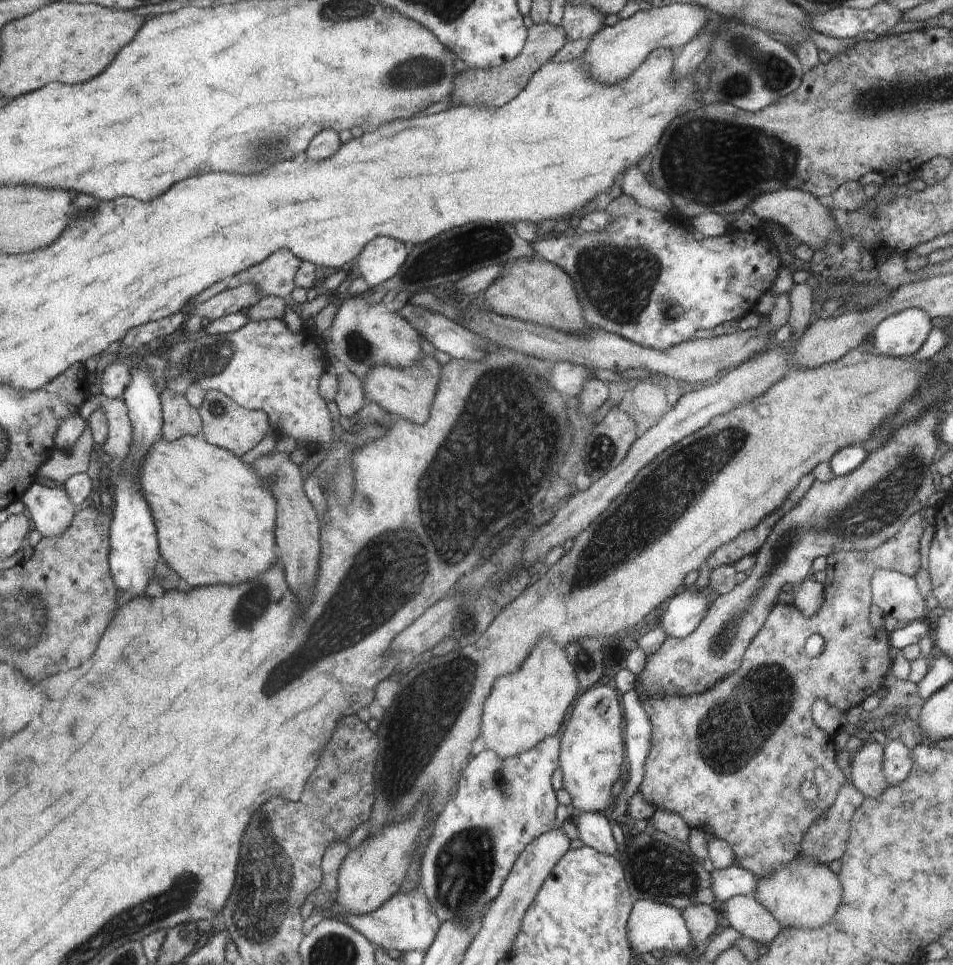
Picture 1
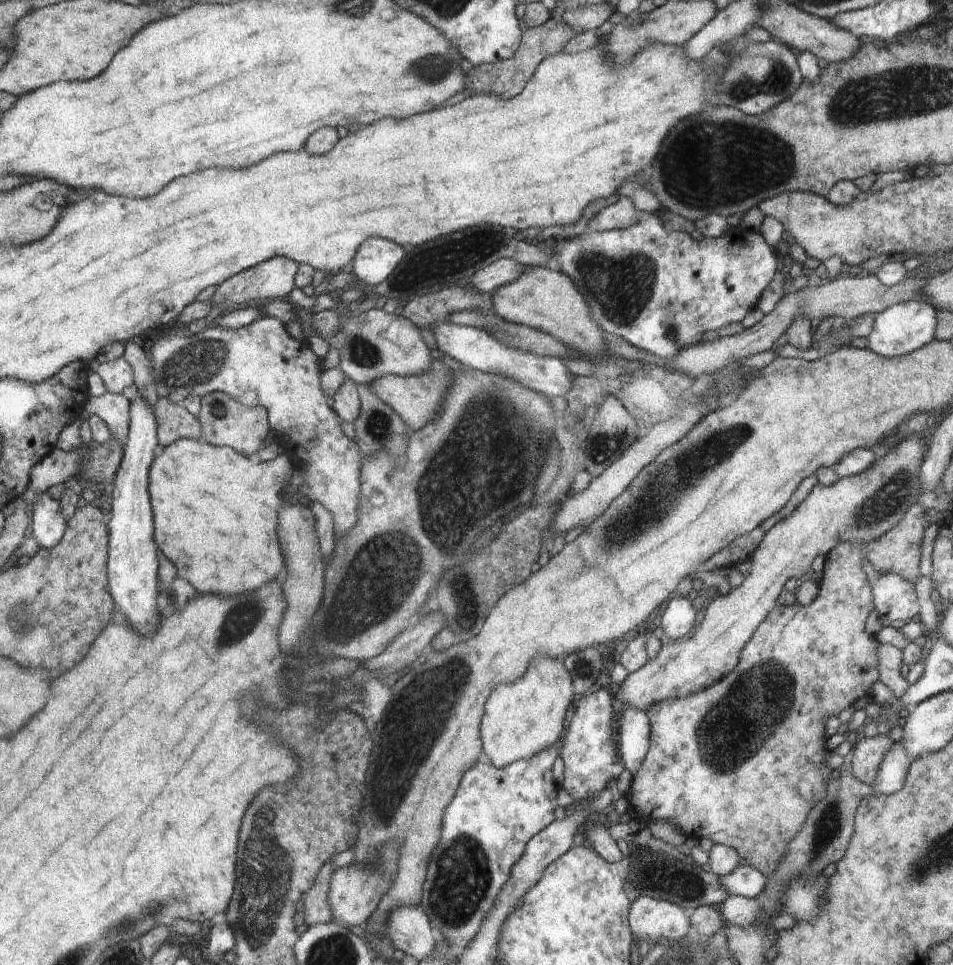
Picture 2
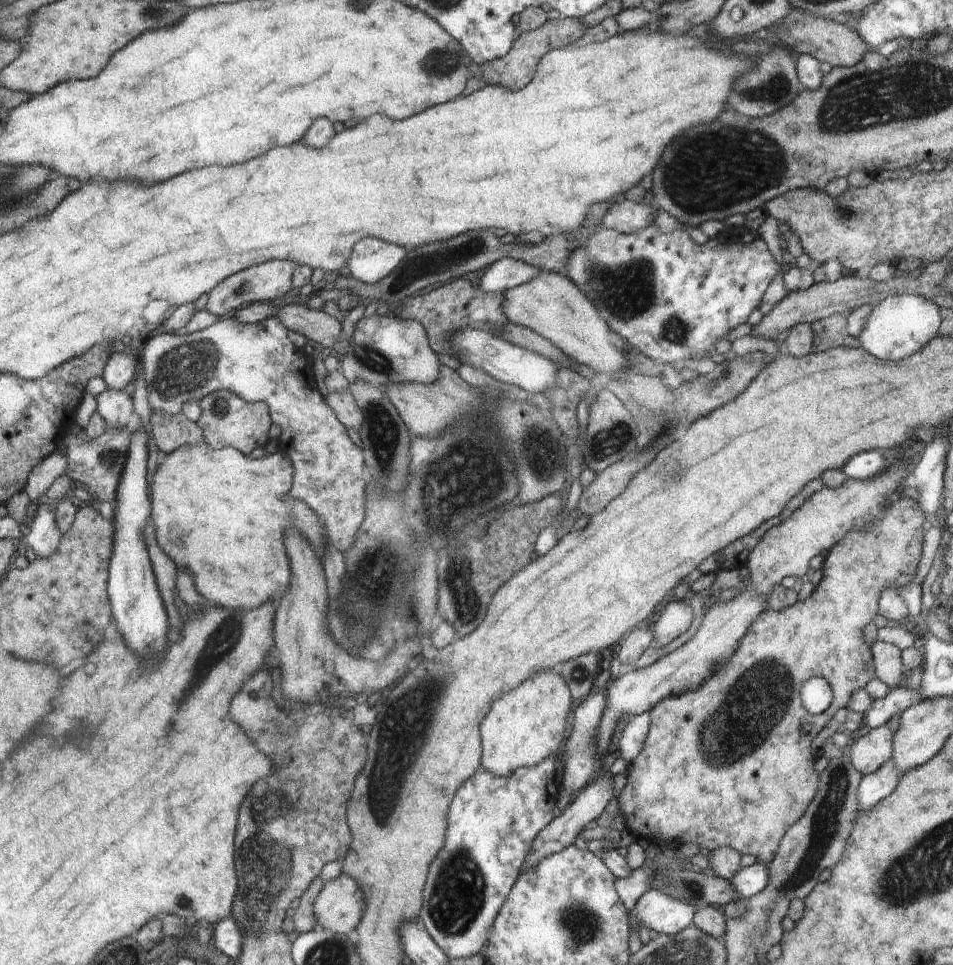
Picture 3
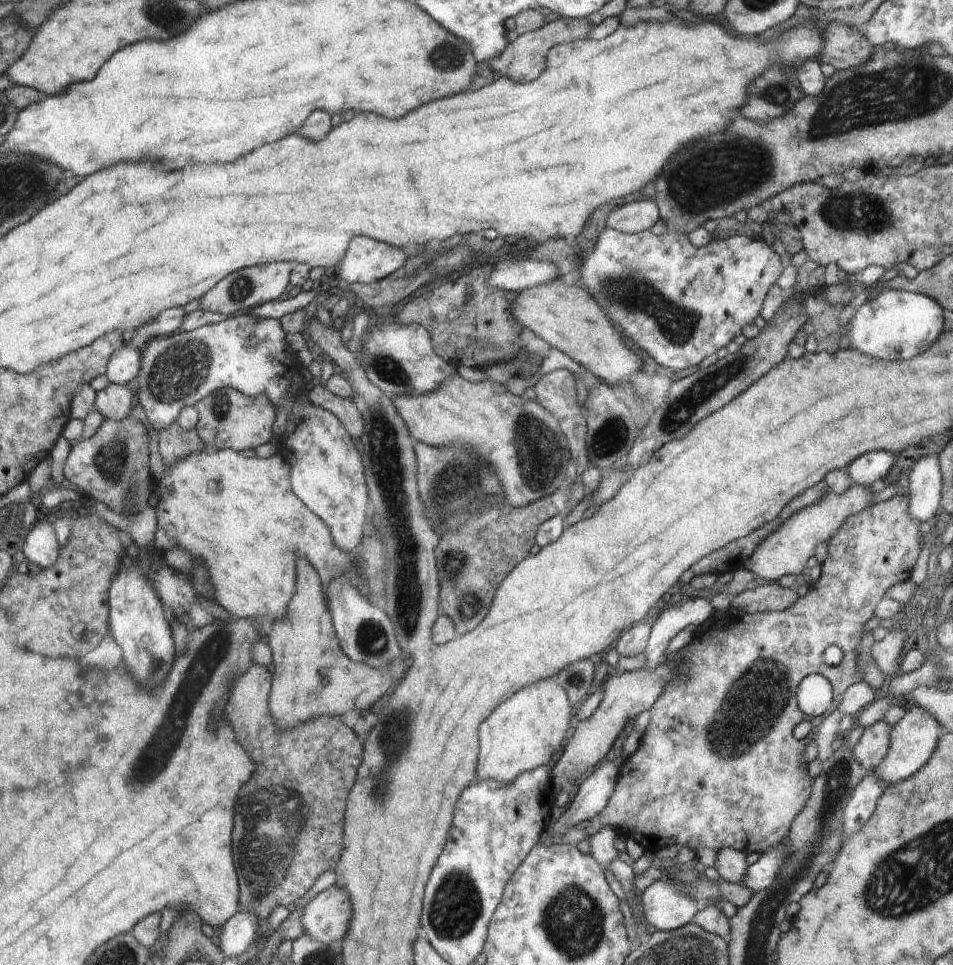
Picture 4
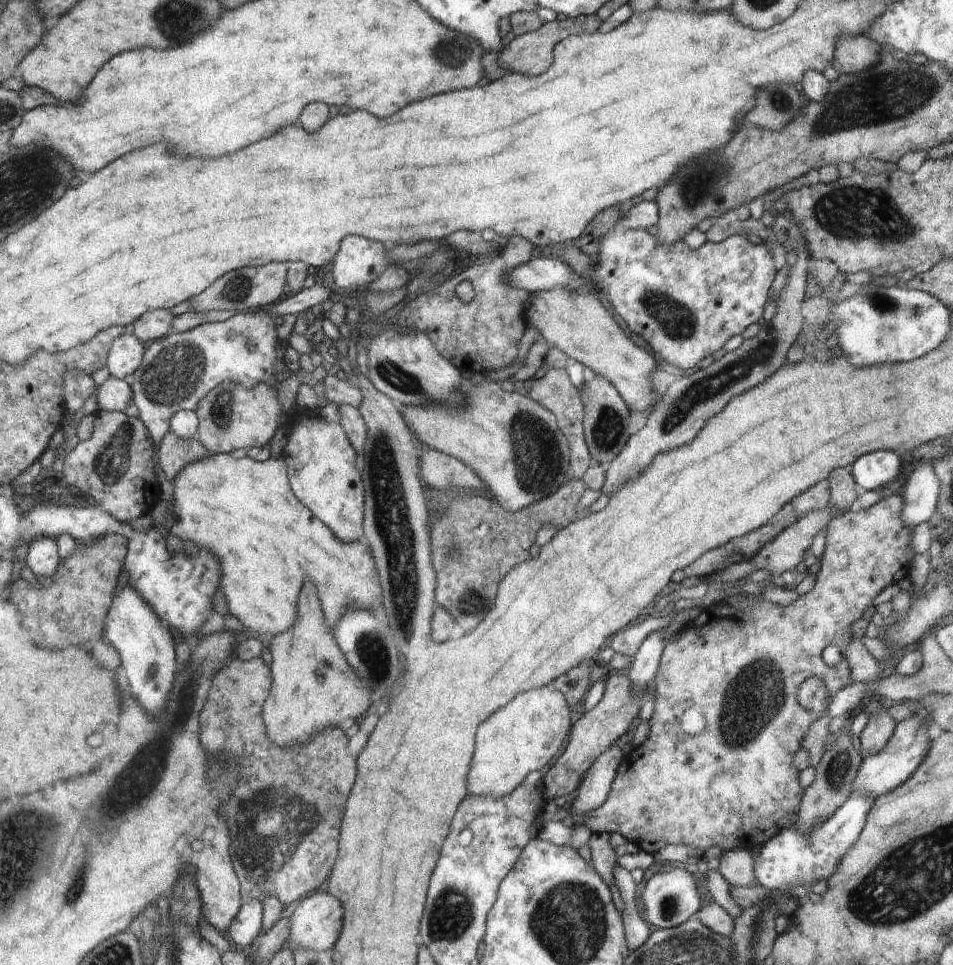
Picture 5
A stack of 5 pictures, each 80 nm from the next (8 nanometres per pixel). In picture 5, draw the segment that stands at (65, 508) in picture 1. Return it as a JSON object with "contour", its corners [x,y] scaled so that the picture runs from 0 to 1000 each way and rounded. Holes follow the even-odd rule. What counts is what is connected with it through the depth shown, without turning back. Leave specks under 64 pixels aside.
{"contour":[[[40,556],[29,565],[25,585],[30,587],[37,597],[55,597],[65,579],[61,576],[59,560],[55,556]]]}

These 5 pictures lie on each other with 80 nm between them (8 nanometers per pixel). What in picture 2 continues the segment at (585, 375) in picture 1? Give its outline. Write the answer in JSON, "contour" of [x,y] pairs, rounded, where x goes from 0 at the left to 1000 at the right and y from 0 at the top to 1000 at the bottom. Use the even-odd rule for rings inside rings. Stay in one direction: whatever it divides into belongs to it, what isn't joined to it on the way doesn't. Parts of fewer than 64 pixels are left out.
{"contour":[[[470,333],[454,338],[453,345],[458,351],[459,362],[466,368],[473,369],[476,373],[493,382],[502,382],[511,387],[529,387],[550,400],[571,407],[574,411],[593,410],[601,401],[603,393],[599,383],[586,370],[568,370],[558,366],[525,356],[508,341],[494,338],[480,337]]]}

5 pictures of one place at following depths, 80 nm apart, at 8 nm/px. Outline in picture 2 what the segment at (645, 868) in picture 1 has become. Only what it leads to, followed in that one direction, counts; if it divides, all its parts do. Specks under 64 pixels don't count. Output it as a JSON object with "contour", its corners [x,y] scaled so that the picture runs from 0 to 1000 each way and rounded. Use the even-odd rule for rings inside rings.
{"contour":[[[666,879],[665,887],[661,887],[661,904],[658,913],[667,922],[671,928],[686,928],[690,933],[701,933],[716,939],[718,943],[726,944],[733,939],[756,937],[760,935],[766,926],[758,918],[754,909],[749,905],[740,904],[733,896],[714,893],[701,885],[690,885],[680,879]]]}

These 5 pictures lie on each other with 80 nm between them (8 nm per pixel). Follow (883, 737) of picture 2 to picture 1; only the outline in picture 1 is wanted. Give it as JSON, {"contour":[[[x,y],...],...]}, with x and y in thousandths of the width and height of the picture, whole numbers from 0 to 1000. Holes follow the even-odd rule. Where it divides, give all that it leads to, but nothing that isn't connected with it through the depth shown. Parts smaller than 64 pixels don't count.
{"contour":[[[919,768],[909,770],[893,789],[889,803],[908,827],[921,827],[933,810],[927,799],[928,773]]]}

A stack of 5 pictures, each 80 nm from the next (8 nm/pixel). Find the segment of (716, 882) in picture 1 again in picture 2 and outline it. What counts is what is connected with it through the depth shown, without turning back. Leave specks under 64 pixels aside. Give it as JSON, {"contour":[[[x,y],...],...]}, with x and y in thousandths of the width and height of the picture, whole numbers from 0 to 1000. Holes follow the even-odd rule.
{"contour":[[[787,896],[773,897],[766,906],[756,910],[764,926],[783,931],[793,931],[797,927],[803,921],[803,912],[803,907]]]}

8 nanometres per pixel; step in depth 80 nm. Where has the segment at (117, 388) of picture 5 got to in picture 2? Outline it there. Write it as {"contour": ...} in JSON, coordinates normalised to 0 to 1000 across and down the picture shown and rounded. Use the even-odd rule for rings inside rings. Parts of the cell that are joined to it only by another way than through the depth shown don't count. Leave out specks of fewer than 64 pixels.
{"contour":[[[110,407],[93,411],[84,431],[103,430],[111,438],[116,456],[132,462],[135,452],[136,416],[129,408]]]}

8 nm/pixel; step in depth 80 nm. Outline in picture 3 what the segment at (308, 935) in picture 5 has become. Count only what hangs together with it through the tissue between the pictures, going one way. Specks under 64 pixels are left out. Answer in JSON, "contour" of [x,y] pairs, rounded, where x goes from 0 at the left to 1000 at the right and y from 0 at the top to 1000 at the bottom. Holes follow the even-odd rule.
{"contour":[[[363,905],[342,914],[329,938],[334,962],[363,969],[375,963],[385,940],[382,926],[376,914]]]}

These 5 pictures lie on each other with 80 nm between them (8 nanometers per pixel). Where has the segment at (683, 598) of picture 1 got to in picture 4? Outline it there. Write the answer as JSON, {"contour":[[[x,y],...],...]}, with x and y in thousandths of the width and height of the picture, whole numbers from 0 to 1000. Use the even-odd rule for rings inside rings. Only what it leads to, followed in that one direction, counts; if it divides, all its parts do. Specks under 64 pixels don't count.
{"contour":[[[741,621],[721,622],[699,628],[690,637],[688,645],[683,647],[681,664],[676,674],[678,687],[669,693],[669,696],[697,688],[699,686],[697,675],[703,663],[722,647],[737,649],[748,638],[748,634],[745,622]]]}

